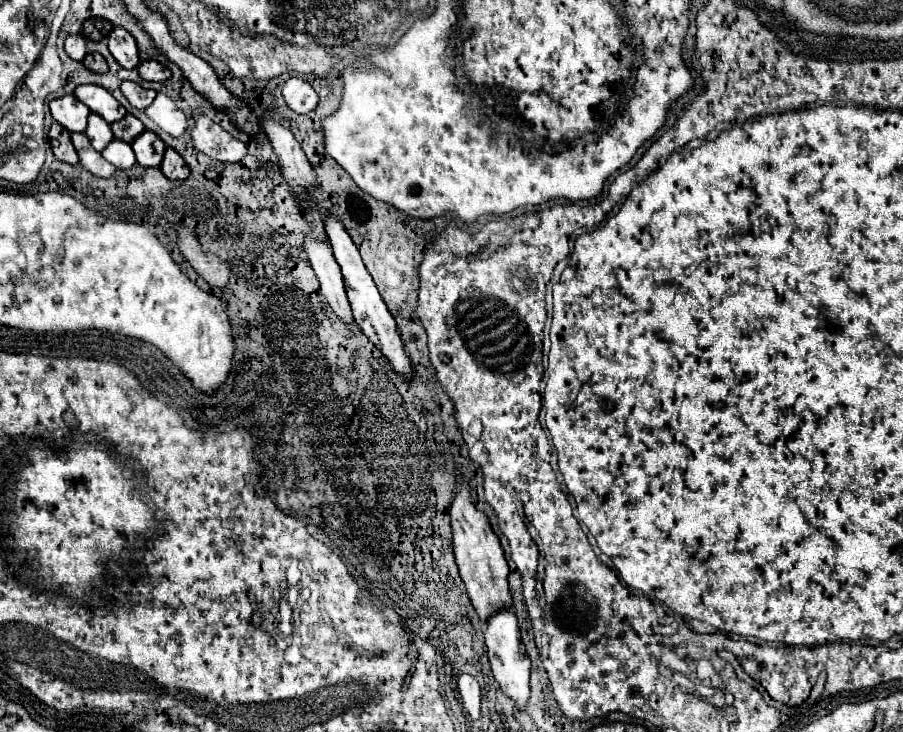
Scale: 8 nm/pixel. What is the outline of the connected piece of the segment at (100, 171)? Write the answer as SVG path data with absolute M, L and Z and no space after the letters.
M71 134L71 140L73 140L73 146L75 146L77 154L79 154L79 162L81 162L81 166L83 166L85 170L89 170L91 174L95 174L95 176L99 176L99 178L109 178L109 176L113 176L113 172L115 172L113 164L109 164L109 162L91 146L91 142L87 140L85 134Z

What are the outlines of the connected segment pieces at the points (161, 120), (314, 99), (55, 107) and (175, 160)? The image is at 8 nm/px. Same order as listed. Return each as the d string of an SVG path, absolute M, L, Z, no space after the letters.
M159 94L151 106L145 108L145 114L167 134L171 136L181 136L187 130L187 120L185 114L175 106L175 102L165 96Z
M289 78L283 86L283 98L287 102L287 106L297 112L297 114L309 114L317 108L319 96L317 92L311 88L311 84L307 84L303 78Z
M73 94L71 96L63 96L53 100L51 104L51 114L53 118L69 132L85 132L87 128L87 118L91 114L91 110L79 102Z
M173 148L165 150L161 170L169 180L185 180L189 176L189 166L185 164L185 160Z

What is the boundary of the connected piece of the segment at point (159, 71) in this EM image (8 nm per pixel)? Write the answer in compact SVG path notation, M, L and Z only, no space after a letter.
M155 60L141 62L137 66L137 72L143 80L151 80L151 82L163 82L163 80L169 78L169 70L165 66L161 66L159 62L155 62Z

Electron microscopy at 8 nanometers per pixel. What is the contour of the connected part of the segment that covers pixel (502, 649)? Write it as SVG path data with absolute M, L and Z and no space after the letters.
M503 608L503 610L489 616L487 630L485 630L485 644L487 644L489 662L491 662L491 670L493 670L495 680L499 682L501 690L509 698L513 698L519 708L523 708L527 698L529 698L529 668L531 668L531 662L525 654L525 646L521 642L521 634L519 634L519 626L517 626L517 616L511 608Z

